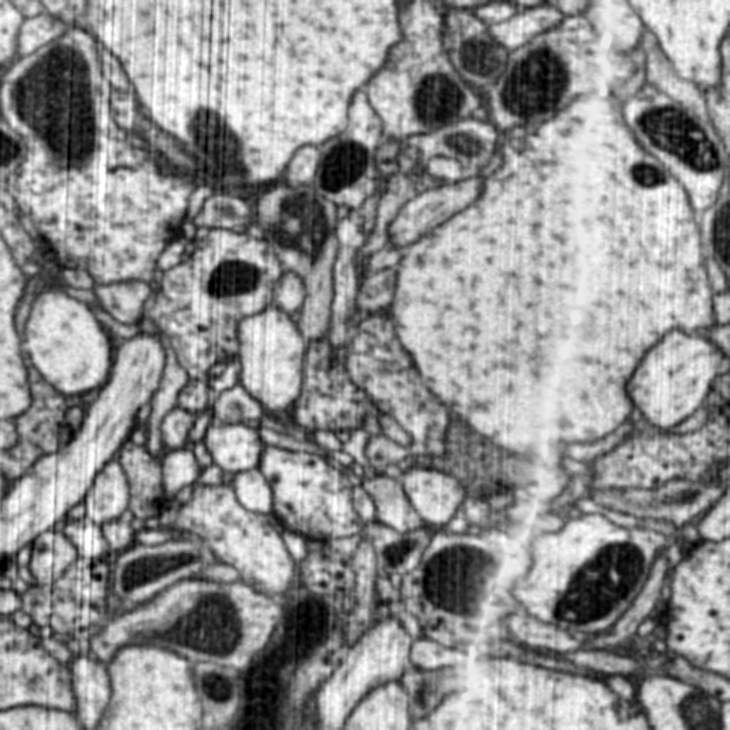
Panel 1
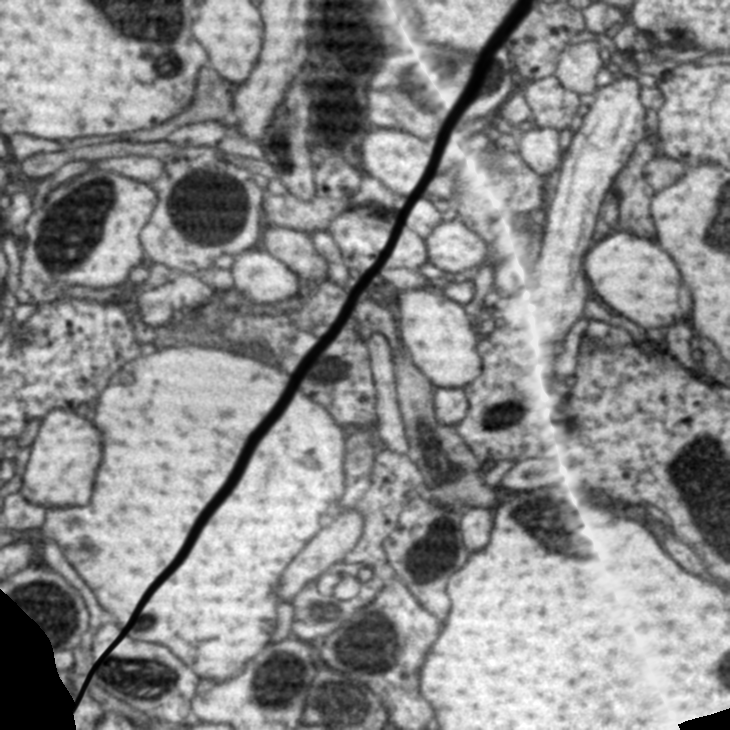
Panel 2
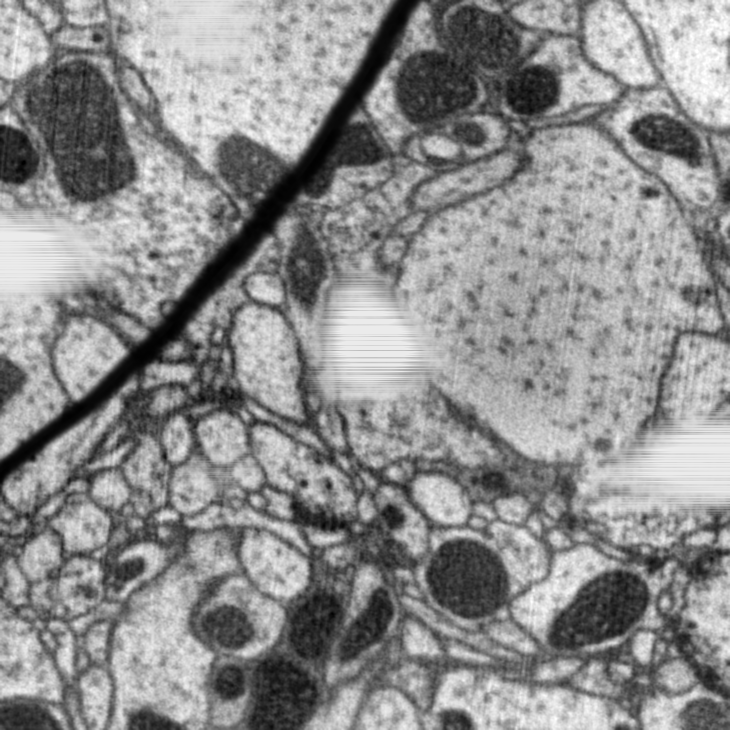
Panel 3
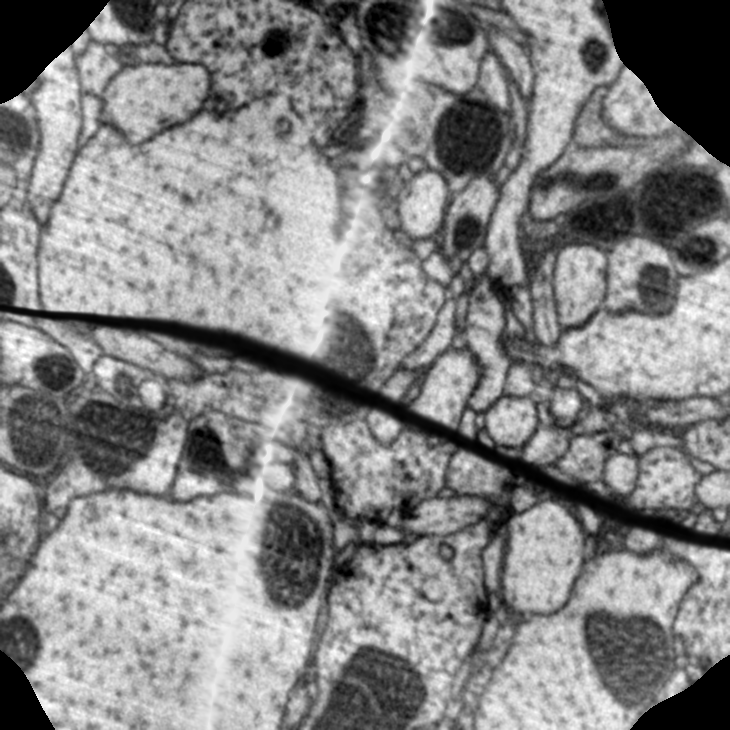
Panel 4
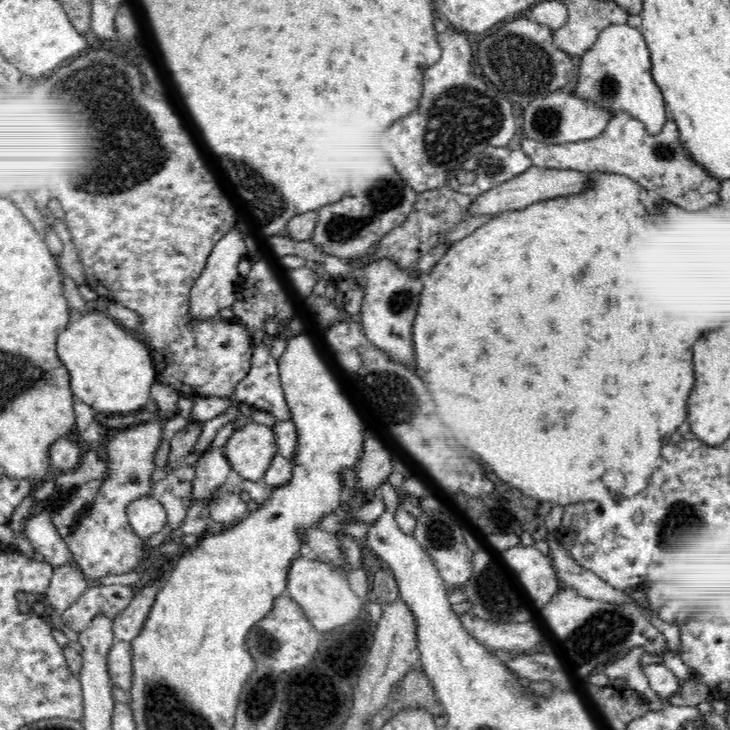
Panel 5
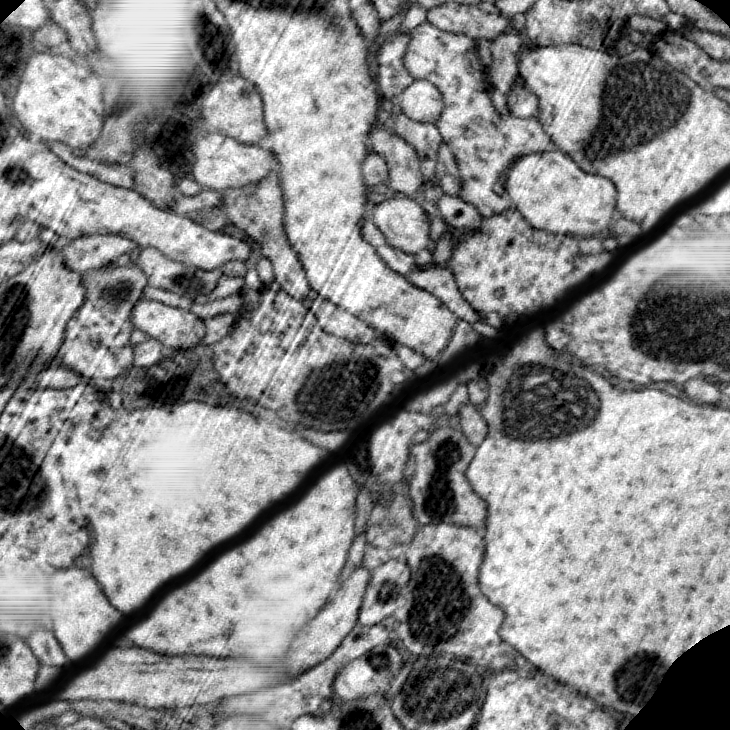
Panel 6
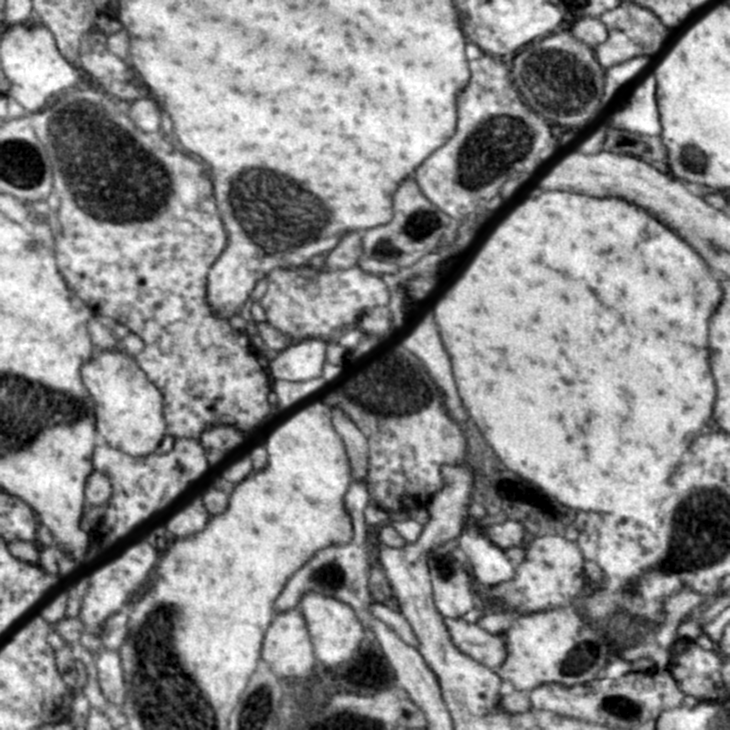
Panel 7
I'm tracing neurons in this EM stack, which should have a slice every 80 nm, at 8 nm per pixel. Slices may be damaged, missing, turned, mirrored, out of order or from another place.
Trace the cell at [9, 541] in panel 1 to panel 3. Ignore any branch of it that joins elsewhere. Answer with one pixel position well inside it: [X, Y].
[27, 481]

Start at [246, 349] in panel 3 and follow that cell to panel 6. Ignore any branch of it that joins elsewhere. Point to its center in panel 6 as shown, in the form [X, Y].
[308, 65]

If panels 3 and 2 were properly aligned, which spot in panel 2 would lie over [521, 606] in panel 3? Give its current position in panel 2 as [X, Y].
[144, 195]

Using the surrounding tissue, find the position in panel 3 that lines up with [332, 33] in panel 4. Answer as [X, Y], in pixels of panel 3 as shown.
[653, 556]

